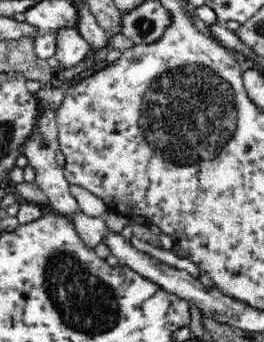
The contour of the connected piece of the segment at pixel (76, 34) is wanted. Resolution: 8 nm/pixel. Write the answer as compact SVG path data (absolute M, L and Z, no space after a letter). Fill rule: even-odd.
M76 26L74 28L60 28L56 30L58 34L58 45L53 61L59 63L59 72L63 68L70 68L80 64L82 60L88 58L91 52L91 46L82 38L81 33Z

